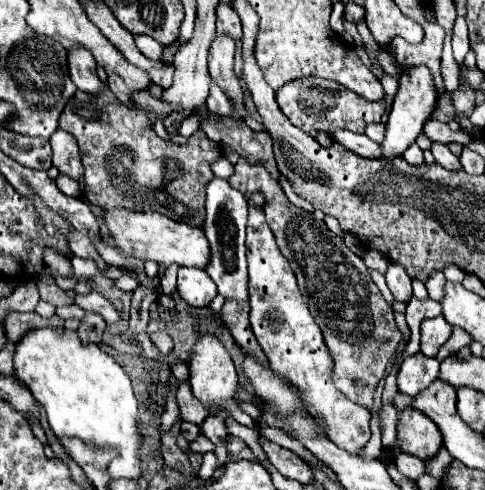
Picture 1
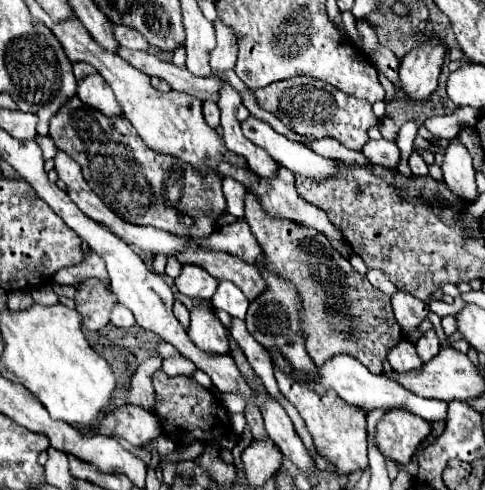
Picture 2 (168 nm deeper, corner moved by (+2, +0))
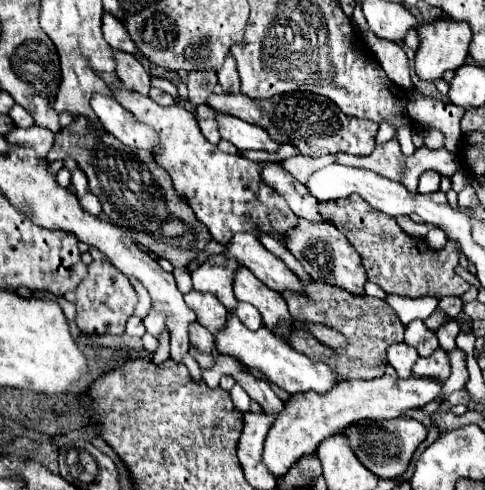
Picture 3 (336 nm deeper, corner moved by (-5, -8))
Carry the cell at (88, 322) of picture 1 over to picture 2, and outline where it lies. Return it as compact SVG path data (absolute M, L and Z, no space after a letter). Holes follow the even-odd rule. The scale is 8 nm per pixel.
M97 278L85 280L75 294L77 312L87 330L101 330L109 324L109 312L117 304L115 294Z

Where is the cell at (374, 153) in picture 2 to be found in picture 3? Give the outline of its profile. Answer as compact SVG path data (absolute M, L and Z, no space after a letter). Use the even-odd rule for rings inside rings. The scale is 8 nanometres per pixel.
M426 146L418 148L410 158L406 158L406 168L404 168L404 186L410 192L416 192L418 178L424 170L436 170L442 176L450 178L458 170L458 162L456 156L446 148L438 150L428 150Z

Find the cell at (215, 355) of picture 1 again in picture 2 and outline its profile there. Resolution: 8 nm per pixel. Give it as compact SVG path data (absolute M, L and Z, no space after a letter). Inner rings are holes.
M197 306L191 310L191 326L187 334L191 342L205 354L213 354L213 356L229 354L227 332L219 322L219 318L213 314L213 310L207 306Z

